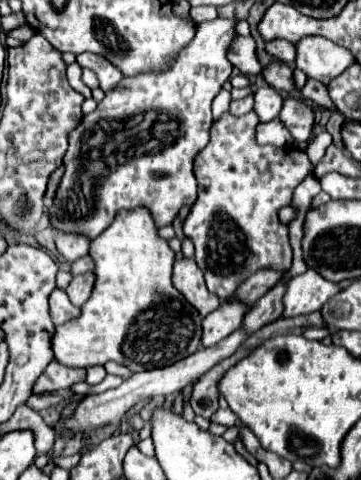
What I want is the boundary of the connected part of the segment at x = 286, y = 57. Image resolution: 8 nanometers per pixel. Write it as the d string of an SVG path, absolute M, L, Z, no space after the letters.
M272 40L272 42L266 42L266 52L278 60L278 62L284 62L284 64L292 64L294 58L296 58L296 48L292 42L286 42L286 40Z

